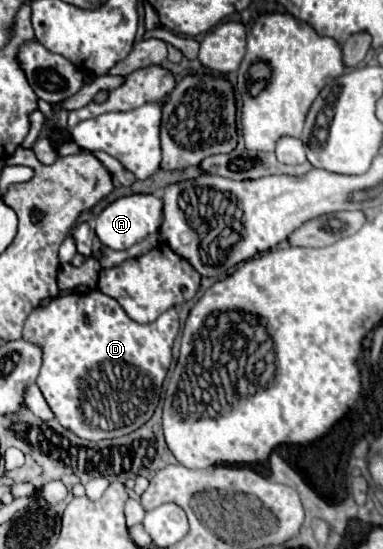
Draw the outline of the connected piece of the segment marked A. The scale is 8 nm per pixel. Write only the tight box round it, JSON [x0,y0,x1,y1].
[95,194,163,250]

